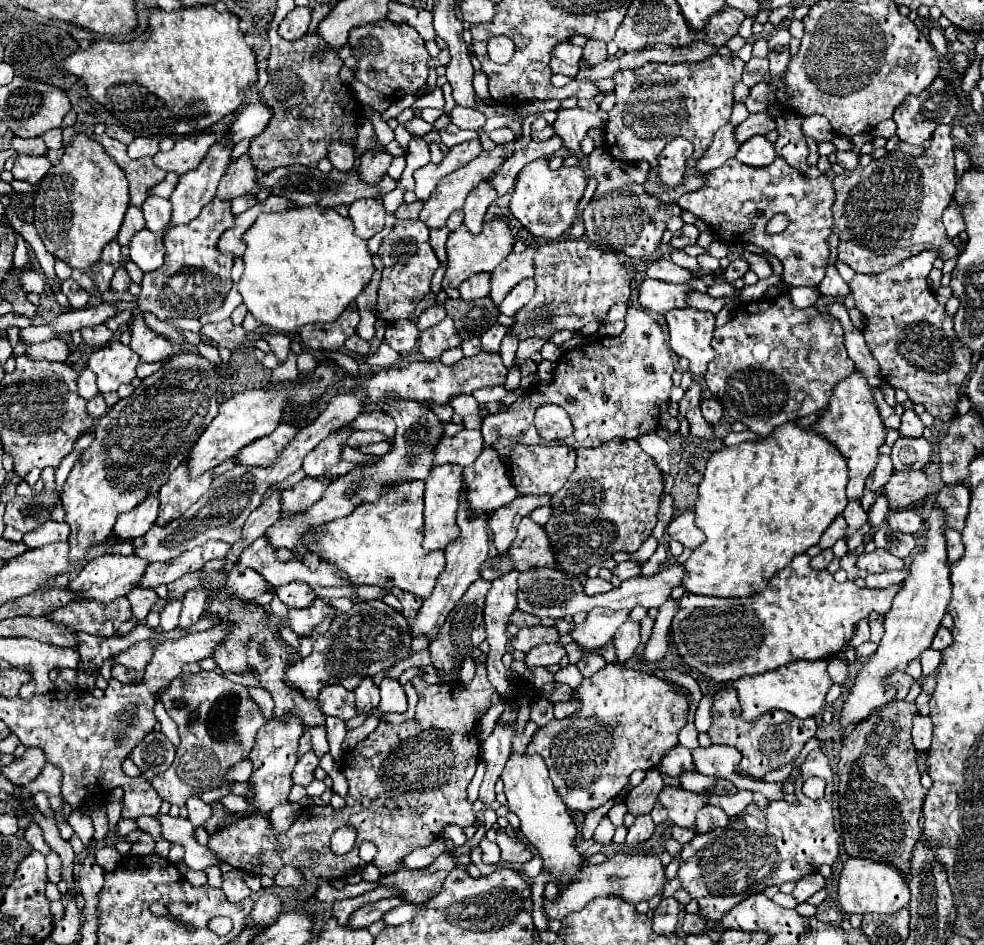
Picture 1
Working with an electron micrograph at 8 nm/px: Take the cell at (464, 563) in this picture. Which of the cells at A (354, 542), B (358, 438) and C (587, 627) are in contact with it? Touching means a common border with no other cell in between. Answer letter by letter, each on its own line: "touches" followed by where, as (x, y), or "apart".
A: touches (439, 575)
B: apart
C: apart

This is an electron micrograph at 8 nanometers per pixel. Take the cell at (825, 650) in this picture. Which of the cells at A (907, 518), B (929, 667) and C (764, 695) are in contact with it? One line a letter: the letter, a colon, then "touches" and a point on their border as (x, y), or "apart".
A: apart
B: apart
C: touches (779, 667)

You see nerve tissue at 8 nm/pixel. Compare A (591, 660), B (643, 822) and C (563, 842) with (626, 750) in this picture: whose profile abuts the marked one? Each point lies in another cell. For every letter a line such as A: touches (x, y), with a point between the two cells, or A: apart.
A: touches (596, 672)
B: apart
C: touches (551, 780)

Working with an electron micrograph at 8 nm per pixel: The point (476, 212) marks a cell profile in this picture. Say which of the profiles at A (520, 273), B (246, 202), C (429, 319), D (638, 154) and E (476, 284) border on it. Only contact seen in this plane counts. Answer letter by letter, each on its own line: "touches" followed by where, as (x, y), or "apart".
A: apart
B: apart
C: apart
D: apart
E: apart

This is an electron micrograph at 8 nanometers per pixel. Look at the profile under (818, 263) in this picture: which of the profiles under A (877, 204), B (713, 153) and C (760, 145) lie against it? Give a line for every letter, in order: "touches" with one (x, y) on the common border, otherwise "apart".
A: touches (832, 206)
B: touches (720, 166)
C: touches (754, 166)

